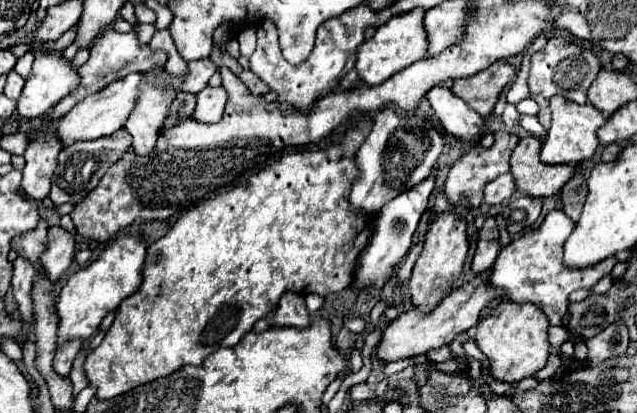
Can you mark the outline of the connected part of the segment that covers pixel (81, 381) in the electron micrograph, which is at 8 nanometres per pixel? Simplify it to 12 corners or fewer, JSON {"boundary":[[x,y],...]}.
{"boundary":[[82,349],[75,358],[70,374],[74,396],[86,386],[88,379],[83,363],[89,354]]}

